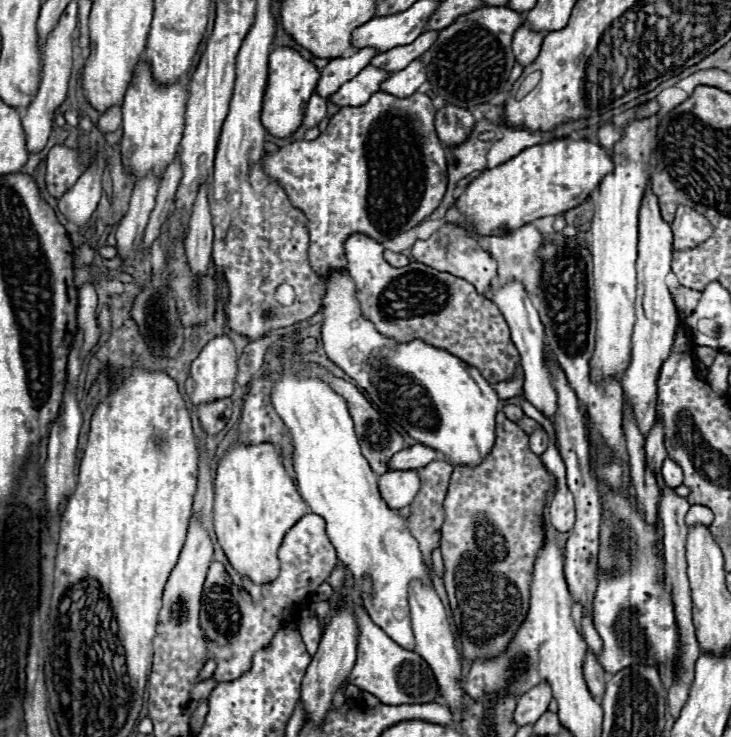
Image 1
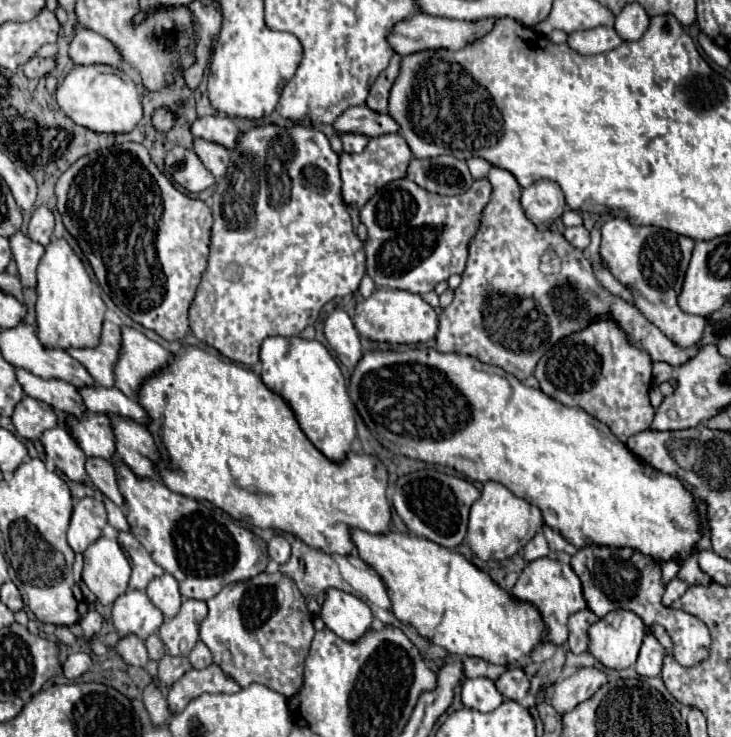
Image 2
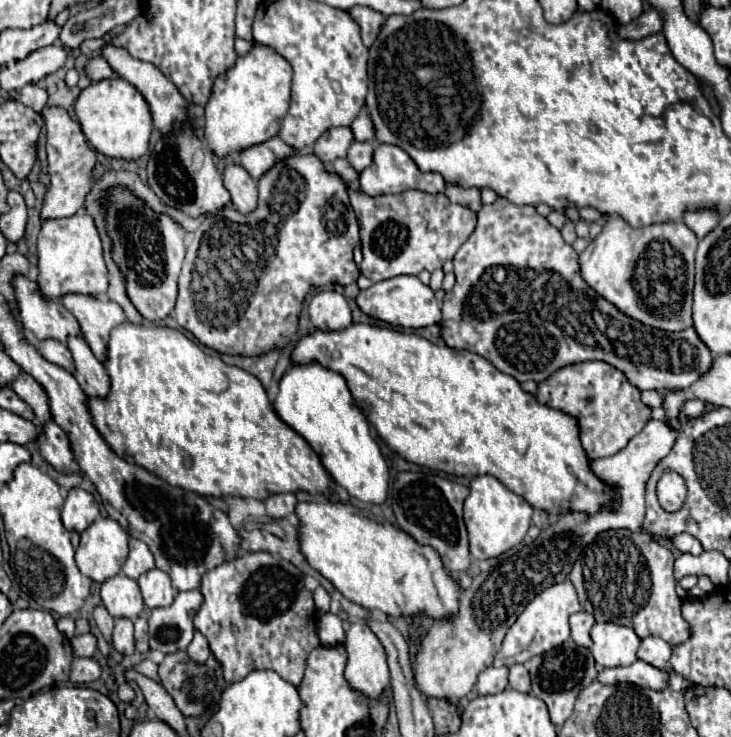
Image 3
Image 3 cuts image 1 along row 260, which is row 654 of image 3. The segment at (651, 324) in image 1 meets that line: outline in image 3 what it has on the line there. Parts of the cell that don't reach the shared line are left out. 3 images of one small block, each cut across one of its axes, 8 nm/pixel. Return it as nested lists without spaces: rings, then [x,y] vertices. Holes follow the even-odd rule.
[[[658,636],[644,638],[638,648],[638,658],[656,666],[656,668],[666,668],[670,662],[670,654],[672,654],[672,646],[666,644]]]

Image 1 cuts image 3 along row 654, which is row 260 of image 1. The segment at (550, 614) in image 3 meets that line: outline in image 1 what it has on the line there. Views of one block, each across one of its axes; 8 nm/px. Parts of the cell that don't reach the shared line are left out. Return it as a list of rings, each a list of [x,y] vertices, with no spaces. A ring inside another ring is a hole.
[[[526,224],[526,226],[518,228],[518,230],[506,232],[502,236],[480,236],[480,234],[474,234],[474,232],[472,232],[472,236],[498,262],[498,278],[500,278],[500,284],[506,284],[508,280],[516,278],[516,280],[520,280],[524,284],[524,288],[530,294],[536,292],[538,278],[540,278],[540,262],[536,258],[536,250],[548,240],[546,234],[540,234],[532,224]]]

